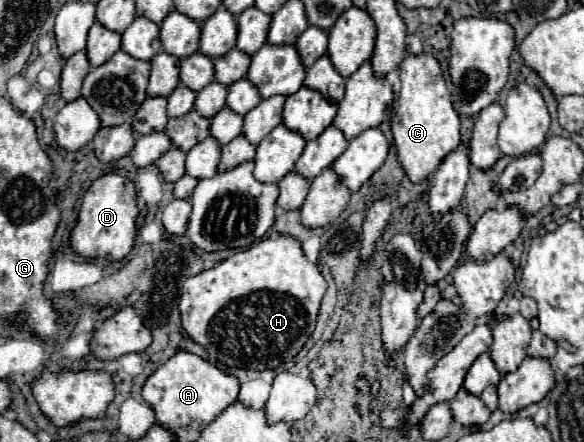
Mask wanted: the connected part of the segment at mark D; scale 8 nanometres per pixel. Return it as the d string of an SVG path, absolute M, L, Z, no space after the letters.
M105 174L97 178L85 192L77 224L71 230L73 252L83 258L105 258L109 262L123 260L135 244L137 214L137 194L131 180L119 174Z

